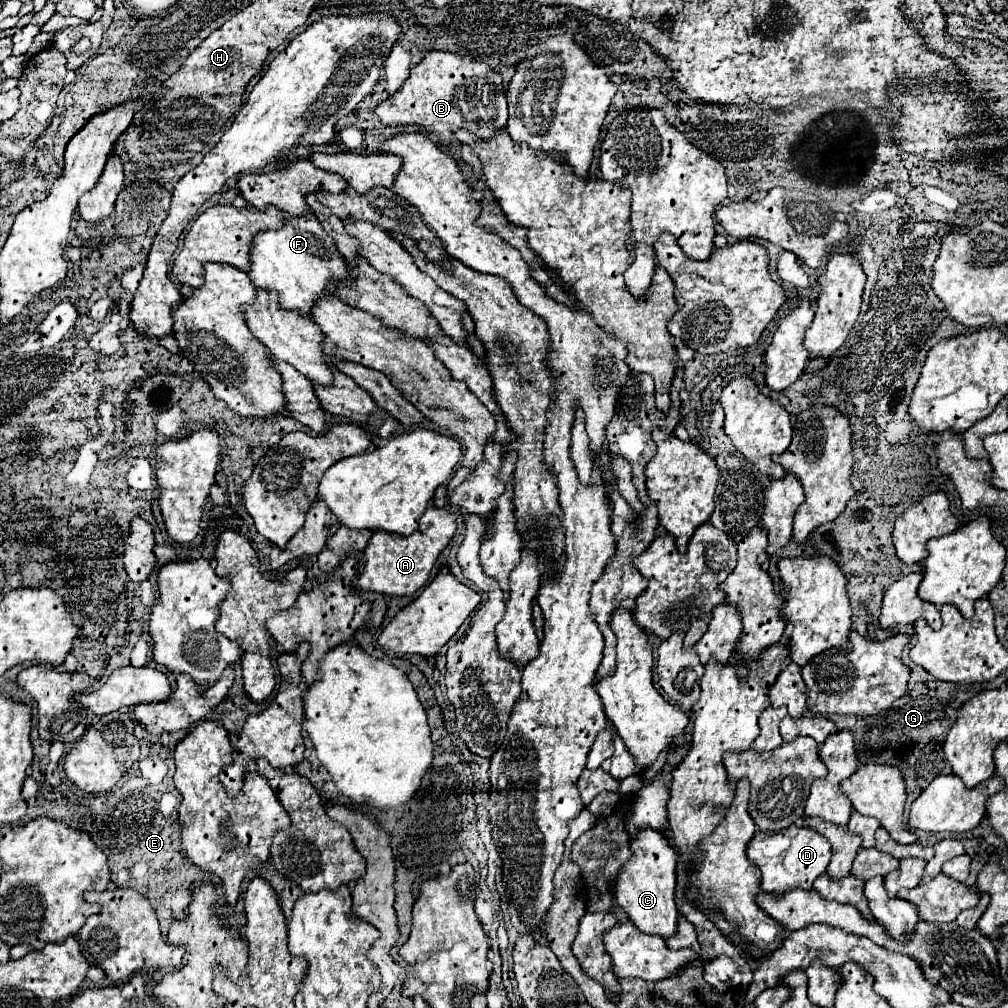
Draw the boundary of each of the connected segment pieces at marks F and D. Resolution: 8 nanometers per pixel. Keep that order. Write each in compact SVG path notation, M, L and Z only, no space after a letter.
M314 215L290 217L280 231L258 233L252 243L252 267L250 279L256 287L278 293L278 303L284 311L296 311L300 315L312 315L312 307L326 295L336 297L336 287L352 281L348 265L340 255L334 239L326 235L324 227Z
M796 825L778 833L756 831L752 841L748 843L746 853L748 853L748 859L760 867L762 871L760 889L768 895L782 895L796 887L804 891L812 891L814 879L820 877L830 863L830 843L820 833L808 827L796 827Z

